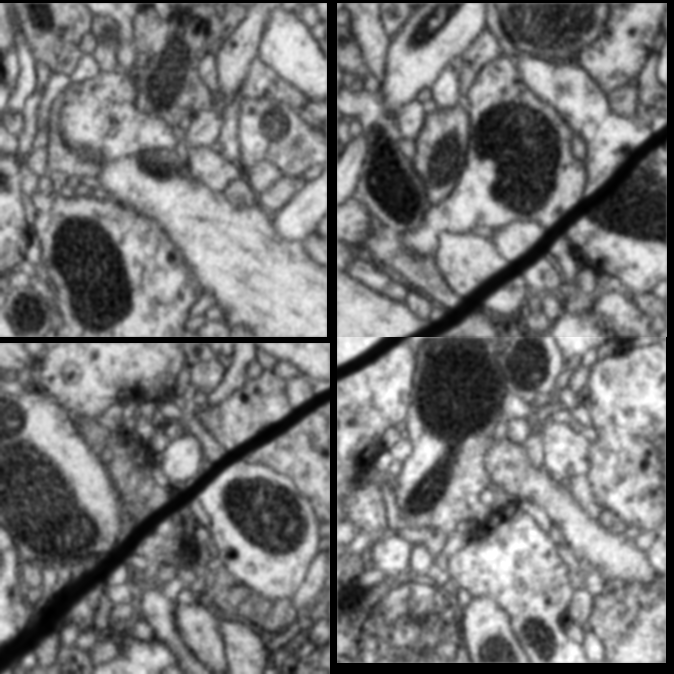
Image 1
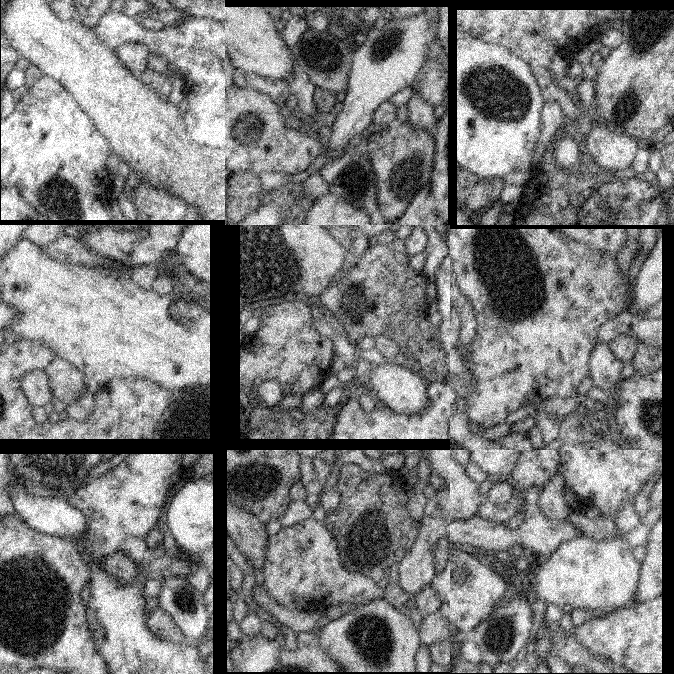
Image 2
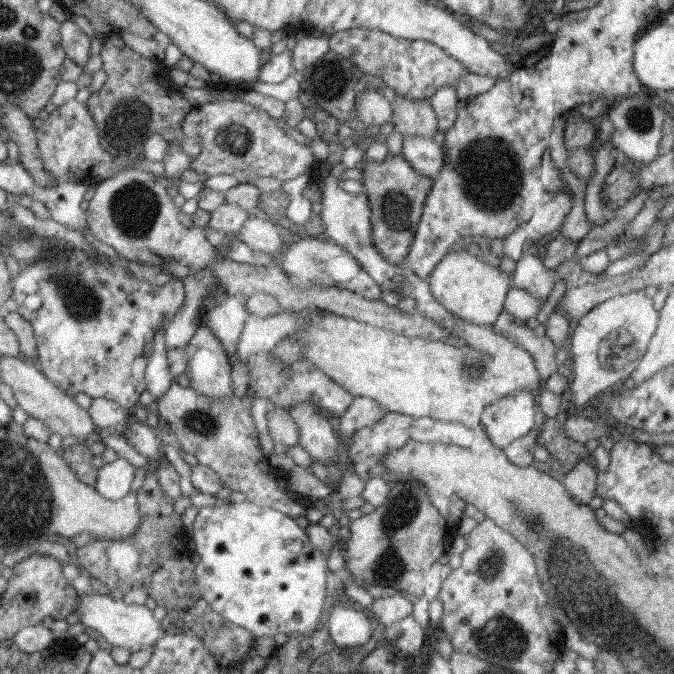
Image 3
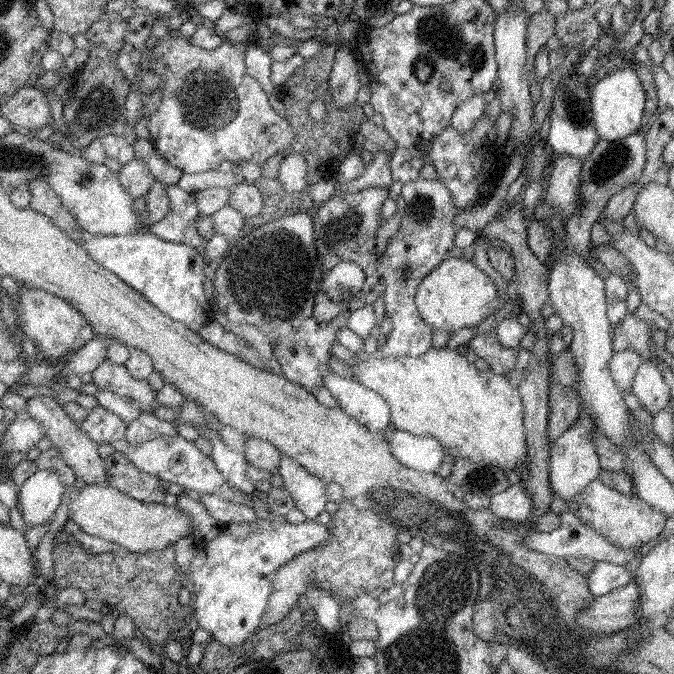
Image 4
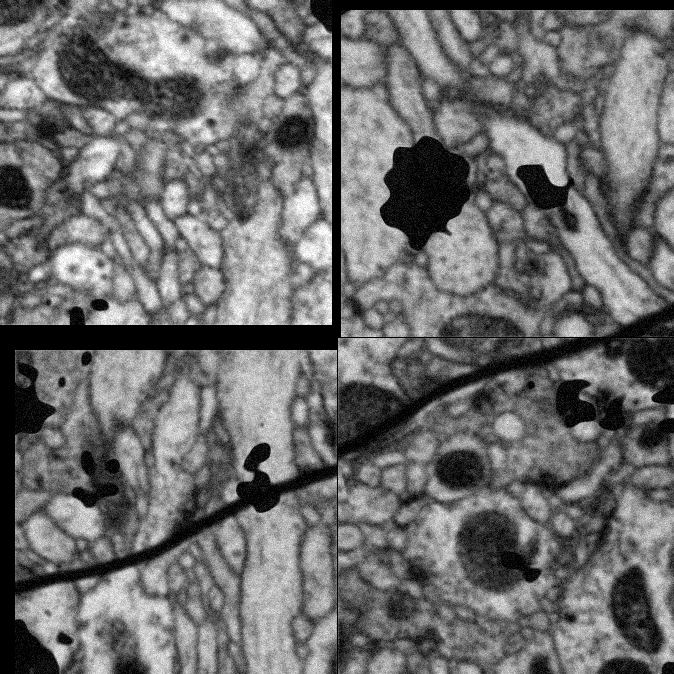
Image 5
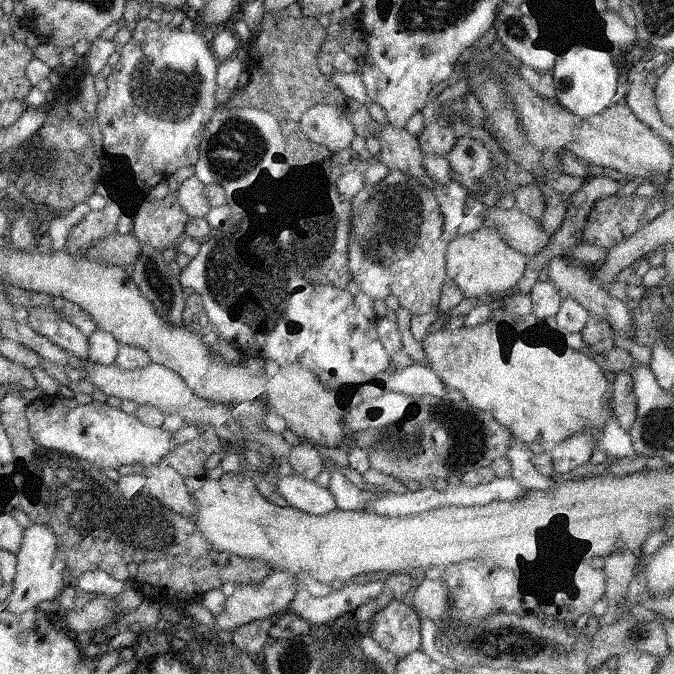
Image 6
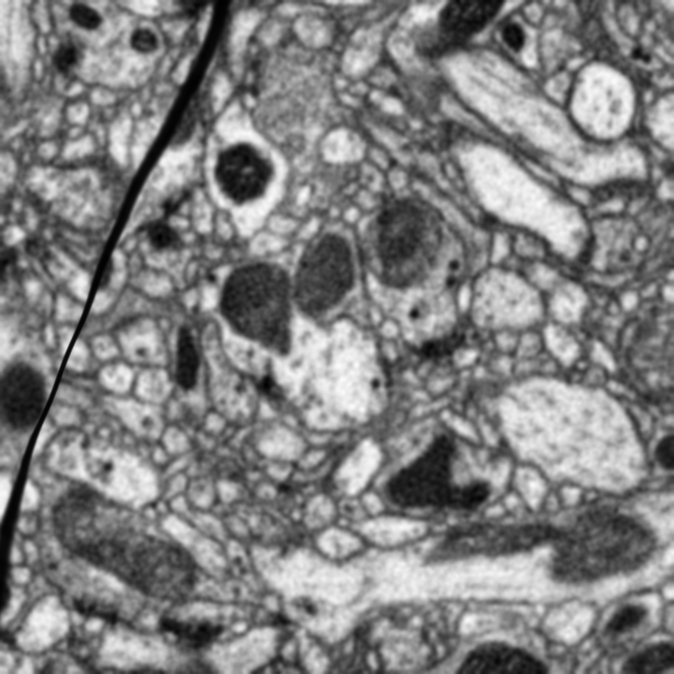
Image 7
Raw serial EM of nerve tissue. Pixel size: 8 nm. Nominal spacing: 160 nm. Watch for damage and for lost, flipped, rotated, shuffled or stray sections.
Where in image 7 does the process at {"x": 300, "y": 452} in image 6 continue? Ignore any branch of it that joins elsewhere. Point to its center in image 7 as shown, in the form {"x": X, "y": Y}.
{"x": 320, "y": 511}

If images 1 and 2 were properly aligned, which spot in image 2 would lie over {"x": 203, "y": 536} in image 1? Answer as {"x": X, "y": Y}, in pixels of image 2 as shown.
{"x": 429, "y": 311}

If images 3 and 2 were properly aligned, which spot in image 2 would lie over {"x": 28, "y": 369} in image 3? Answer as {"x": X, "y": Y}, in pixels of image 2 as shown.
{"x": 465, "y": 366}

